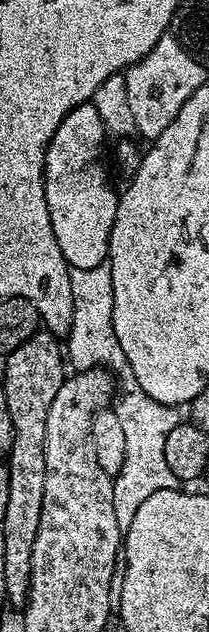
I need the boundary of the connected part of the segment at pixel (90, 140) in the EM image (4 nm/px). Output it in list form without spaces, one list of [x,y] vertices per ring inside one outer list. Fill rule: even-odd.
[[[93,102],[82,103],[76,109],[72,109],[72,113],[64,117],[64,121],[60,121],[60,129],[56,129],[44,157],[44,197],[48,201],[52,233],[56,233],[60,253],[64,253],[67,263],[76,269],[92,269],[107,262],[110,254],[110,234],[116,221],[119,192],[114,191],[109,177],[106,176],[105,167],[98,160],[106,142],[108,136],[104,129],[104,121],[100,121],[100,113],[96,113]]]

